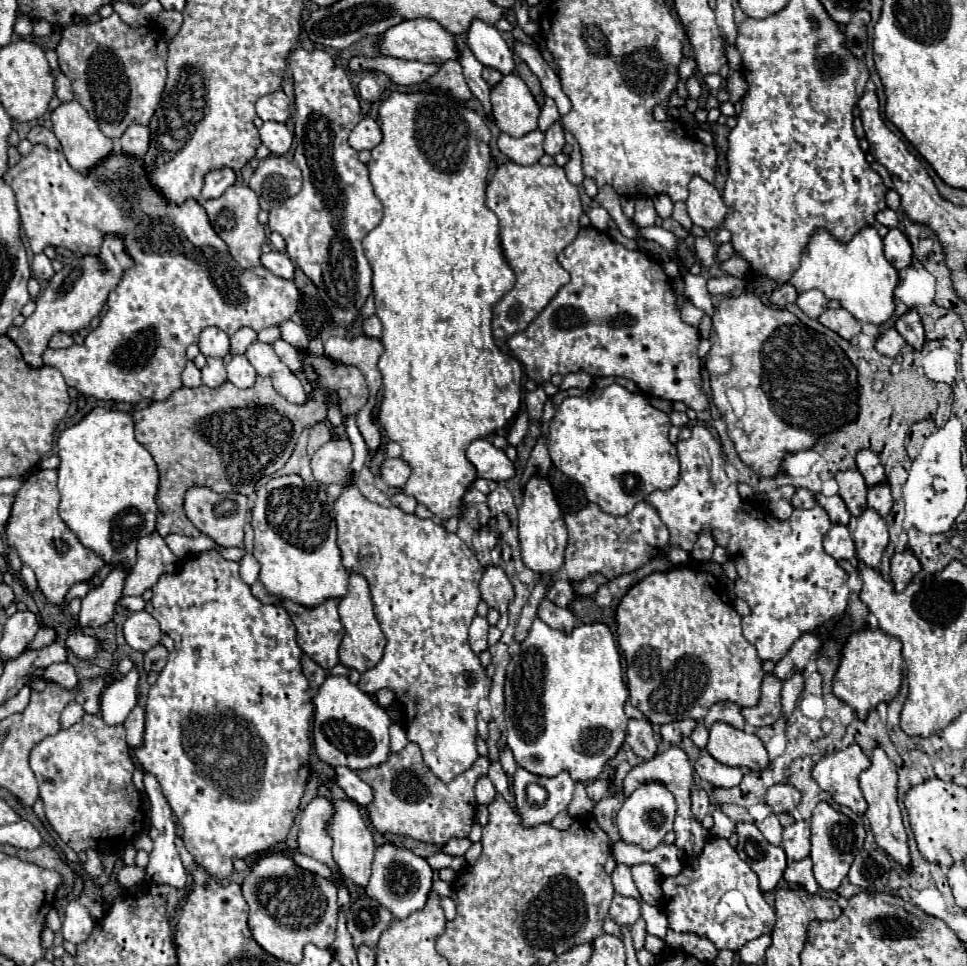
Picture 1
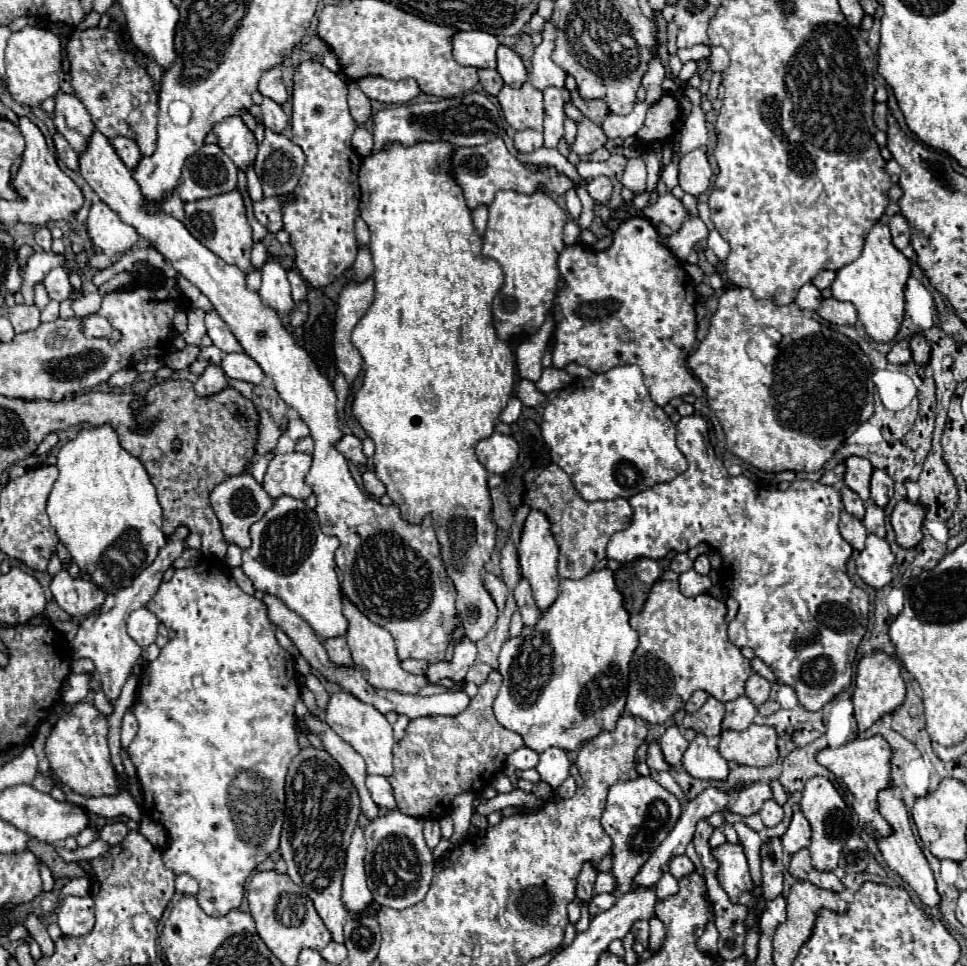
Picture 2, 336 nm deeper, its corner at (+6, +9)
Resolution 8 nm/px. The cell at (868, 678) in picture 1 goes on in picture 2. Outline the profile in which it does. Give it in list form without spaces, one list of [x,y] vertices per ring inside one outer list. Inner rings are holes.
[[[883,651],[865,653],[857,665],[855,689],[853,689],[853,697],[851,697],[859,731],[869,729],[885,713],[891,713],[893,709],[897,709],[903,703],[903,699],[905,699],[905,683],[903,683],[901,665],[897,663],[897,659]]]

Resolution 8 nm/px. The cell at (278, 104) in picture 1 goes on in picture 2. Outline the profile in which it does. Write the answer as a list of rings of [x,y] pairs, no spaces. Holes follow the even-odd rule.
[[[273,67],[269,71],[265,71],[259,79],[259,93],[263,97],[269,97],[273,101],[277,101],[279,105],[283,105],[287,101],[287,91],[281,83],[281,69],[279,67]]]

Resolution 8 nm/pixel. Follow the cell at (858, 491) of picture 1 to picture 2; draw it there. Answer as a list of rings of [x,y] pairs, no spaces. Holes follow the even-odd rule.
[[[849,457],[845,459],[845,485],[855,491],[861,501],[869,501],[869,479],[871,479],[871,473],[873,473],[873,465],[863,459],[863,457]]]

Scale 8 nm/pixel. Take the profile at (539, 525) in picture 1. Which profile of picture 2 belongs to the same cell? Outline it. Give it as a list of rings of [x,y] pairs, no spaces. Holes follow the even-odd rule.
[[[531,509],[525,519],[521,539],[519,539],[519,567],[521,567],[521,575],[531,583],[533,597],[541,611],[545,611],[559,595],[559,591],[557,591],[557,587],[559,587],[557,557],[559,557],[559,549],[557,549],[557,541],[553,537],[553,533],[549,529],[549,519],[539,509]]]

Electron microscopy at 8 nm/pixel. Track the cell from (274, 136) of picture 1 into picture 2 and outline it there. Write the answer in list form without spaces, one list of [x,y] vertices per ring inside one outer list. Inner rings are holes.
[[[263,99],[261,103],[261,111],[263,111],[263,123],[267,129],[271,129],[273,133],[281,133],[287,127],[287,115],[283,113],[281,105],[275,103],[273,99]]]

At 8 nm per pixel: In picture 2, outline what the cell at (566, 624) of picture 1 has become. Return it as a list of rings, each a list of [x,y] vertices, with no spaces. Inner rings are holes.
[[[521,579],[519,585],[515,587],[515,601],[517,601],[517,607],[521,611],[521,617],[523,617],[523,623],[533,627],[537,623],[537,619],[541,617],[541,611],[531,595],[531,585],[527,579]]]

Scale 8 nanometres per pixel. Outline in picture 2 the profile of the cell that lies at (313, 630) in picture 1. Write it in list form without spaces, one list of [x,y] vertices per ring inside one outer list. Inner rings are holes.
[[[331,637],[331,639],[325,639],[325,649],[327,649],[327,655],[333,663],[339,663],[339,665],[351,665],[353,659],[351,659],[351,653],[347,649],[347,643],[345,643],[345,637]]]

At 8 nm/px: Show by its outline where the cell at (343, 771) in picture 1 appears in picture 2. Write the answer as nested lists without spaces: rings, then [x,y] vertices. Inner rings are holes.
[[[367,775],[367,789],[373,797],[373,801],[379,807],[387,807],[387,809],[395,809],[395,799],[393,799],[393,789],[389,785],[389,781],[381,775]]]

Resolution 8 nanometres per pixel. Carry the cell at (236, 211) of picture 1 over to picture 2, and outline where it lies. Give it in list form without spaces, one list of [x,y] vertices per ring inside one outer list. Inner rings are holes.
[[[239,189],[209,197],[209,199],[197,199],[197,201],[185,203],[183,225],[197,241],[201,241],[209,251],[217,253],[217,257],[221,257],[225,263],[237,265],[243,273],[255,271],[255,267],[251,265],[251,247],[253,247],[251,225],[249,225],[245,201]]]

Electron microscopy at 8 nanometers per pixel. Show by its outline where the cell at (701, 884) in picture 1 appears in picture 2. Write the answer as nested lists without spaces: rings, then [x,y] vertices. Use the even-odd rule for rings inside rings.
[[[723,843],[711,851],[717,857],[717,881],[733,903],[751,905],[751,877],[747,857],[739,843]]]

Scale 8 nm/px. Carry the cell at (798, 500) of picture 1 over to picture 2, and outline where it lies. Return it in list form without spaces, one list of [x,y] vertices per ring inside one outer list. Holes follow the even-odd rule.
[[[839,463],[833,471],[825,471],[825,473],[823,473],[821,483],[823,483],[823,485],[835,485],[835,483],[839,483],[839,481],[843,479],[843,473],[845,473],[845,465]]]

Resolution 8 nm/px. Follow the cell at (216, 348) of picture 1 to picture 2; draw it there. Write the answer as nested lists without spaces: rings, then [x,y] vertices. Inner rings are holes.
[[[211,311],[205,315],[205,327],[207,327],[207,335],[213,339],[215,347],[219,347],[225,353],[243,353],[243,347],[233,337],[233,333],[225,325],[225,321],[217,315],[217,311]]]

